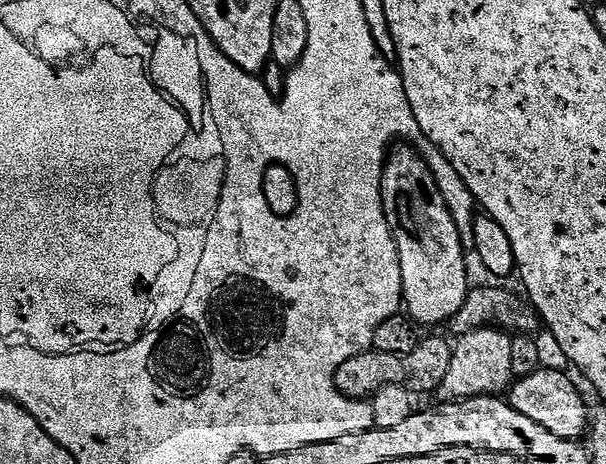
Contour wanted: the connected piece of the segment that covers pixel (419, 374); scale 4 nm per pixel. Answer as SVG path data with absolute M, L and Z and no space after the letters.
M422 338L414 351L406 355L379 353L372 349L364 351L362 355L351 357L351 361L343 361L343 365L339 365L333 383L340 395L362 401L374 396L384 385L401 386L417 397L428 391L436 392L443 385L443 377L447 377L453 356L453 347L448 343L450 340L445 339Z

